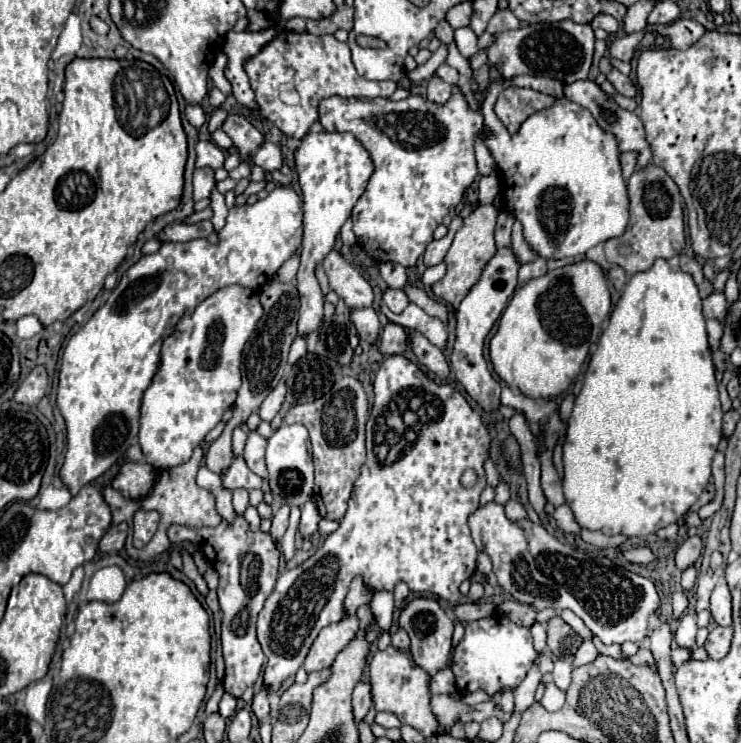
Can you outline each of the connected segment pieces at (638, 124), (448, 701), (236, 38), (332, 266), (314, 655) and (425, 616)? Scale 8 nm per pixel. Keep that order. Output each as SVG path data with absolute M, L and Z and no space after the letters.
M586 79L586 81L576 81L574 85L566 85L566 87L564 87L564 93L566 93L566 97L568 97L570 101L586 107L586 109L592 113L592 117L596 119L596 123L598 123L604 131L608 131L608 133L612 133L612 135L616 137L620 151L634 151L634 153L638 153L638 167L646 167L646 165L652 161L652 149L650 149L650 143L646 141L646 133L644 133L642 121L640 121L634 113L624 111L624 109L620 109L616 103L612 103L612 101L606 97L606 93L604 93L594 81L588 81L588 79Z
M432 695L430 707L432 707L432 713L438 719L438 723L444 727L454 725L456 721L460 721L462 725L466 725L470 721L482 723L486 717L492 717L492 715L500 717L502 721L510 719L510 713L500 711L492 701L478 703L478 705L464 705L450 695Z
M266 29L266 31L258 31L258 33L230 31L226 35L224 53L228 57L228 63L224 67L224 75L232 83L232 91L234 91L236 101L252 111L258 111L258 103L256 103L254 91L248 83L248 75L244 71L244 65L254 55L258 55L276 35L278 35L278 29Z
M332 249L324 261L324 271L330 279L330 289L336 291L350 309L364 309L372 305L372 287L370 283L340 255L340 251Z
M356 616L344 617L342 621L328 625L320 631L314 645L308 651L308 657L304 661L306 673L320 671L336 659L336 655L350 643L359 630L359 620Z
M414 599L400 611L400 627L410 635L410 651L412 659L418 667L422 667L430 677L434 677L440 669L444 669L450 661L452 653L452 631L454 623L446 617L444 609L434 599Z

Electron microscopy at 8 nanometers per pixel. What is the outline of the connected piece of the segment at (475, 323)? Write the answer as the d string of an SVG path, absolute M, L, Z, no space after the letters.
M502 211L498 215L496 253L486 263L486 267L480 275L480 281L476 285L472 285L468 295L458 305L458 315L456 315L458 327L456 327L456 343L454 343L452 355L450 355L450 365L454 369L454 377L462 383L466 393L474 401L478 401L484 409L494 409L500 405L500 383L488 371L488 363L484 359L484 339L492 331L494 323L500 319L500 315L506 309L506 303L518 283L518 263L510 251L512 223L514 223L514 217L508 211Z

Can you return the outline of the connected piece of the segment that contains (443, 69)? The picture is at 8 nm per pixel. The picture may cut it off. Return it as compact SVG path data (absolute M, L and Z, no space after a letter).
M442 63L434 75L442 77L442 79L444 79L444 81L448 81L450 85L456 85L456 83L458 83L458 79L460 79L458 71L456 71L456 69L452 69L448 63Z

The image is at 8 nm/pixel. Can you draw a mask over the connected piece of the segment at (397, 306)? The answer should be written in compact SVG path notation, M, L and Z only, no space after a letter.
M386 289L382 299L388 305L388 309L392 309L394 313L400 313L408 305L408 297L406 297L406 293L402 289Z

